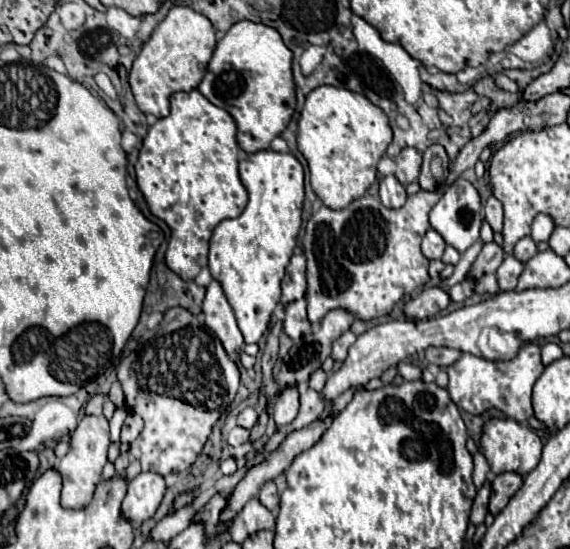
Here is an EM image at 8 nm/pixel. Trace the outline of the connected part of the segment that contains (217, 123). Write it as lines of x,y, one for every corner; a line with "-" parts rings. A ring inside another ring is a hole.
197,89
171,95
169,117
149,127
135,163
137,187
149,211
171,229
165,253
167,267
183,281
193,281
207,265
209,239
223,219
239,217
247,205
247,191
239,179
239,145
233,117
207,101

